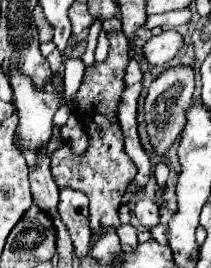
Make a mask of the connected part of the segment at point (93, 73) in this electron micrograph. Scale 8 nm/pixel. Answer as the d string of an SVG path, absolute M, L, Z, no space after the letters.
M109 32L109 40L111 46L105 62L93 62L91 66L87 66L81 86L75 92L75 102L81 106L77 110L77 116L87 130L89 146L83 154L75 154L67 142L59 146L53 154L51 172L59 188L73 188L89 198L89 224L93 234L99 236L105 228L114 226L123 251L131 252L139 243L137 231L130 224L121 224L117 216L127 184L137 174L137 166L133 164L133 160L129 160L129 156L125 156L121 126L117 124L117 104L121 102L121 92L125 90L123 78L129 62L129 44L123 32Z

